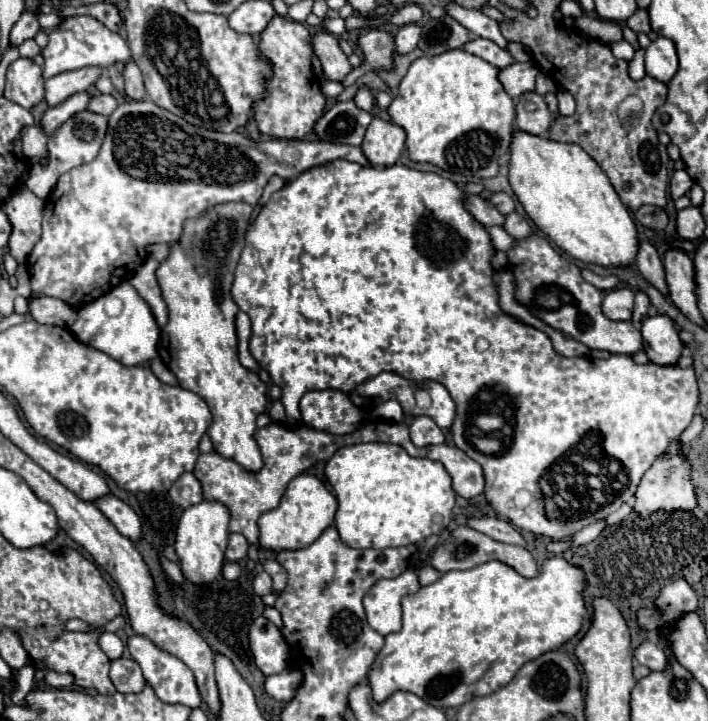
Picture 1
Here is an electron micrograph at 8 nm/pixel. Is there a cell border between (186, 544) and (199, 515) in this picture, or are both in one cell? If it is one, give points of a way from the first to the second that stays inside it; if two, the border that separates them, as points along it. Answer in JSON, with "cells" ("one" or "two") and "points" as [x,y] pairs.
{"cells":"one","points":[[187,523]]}

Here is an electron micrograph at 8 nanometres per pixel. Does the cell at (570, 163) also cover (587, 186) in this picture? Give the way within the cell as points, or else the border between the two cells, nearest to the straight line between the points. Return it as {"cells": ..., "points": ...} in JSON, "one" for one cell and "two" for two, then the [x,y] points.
{"cells":"one","points":[[583,184]]}

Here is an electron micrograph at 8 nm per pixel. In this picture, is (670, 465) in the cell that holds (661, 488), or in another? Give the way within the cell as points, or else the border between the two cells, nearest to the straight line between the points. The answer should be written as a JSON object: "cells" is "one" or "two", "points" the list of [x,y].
{"cells":"one","points":[[659,474]]}

